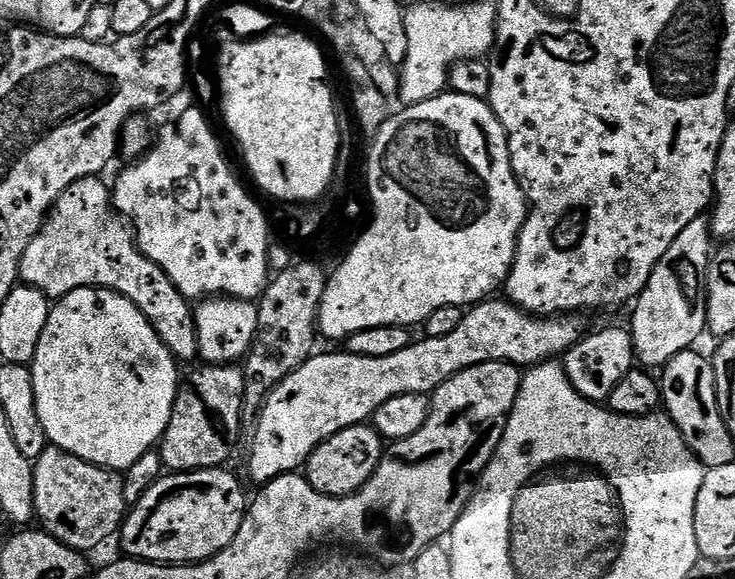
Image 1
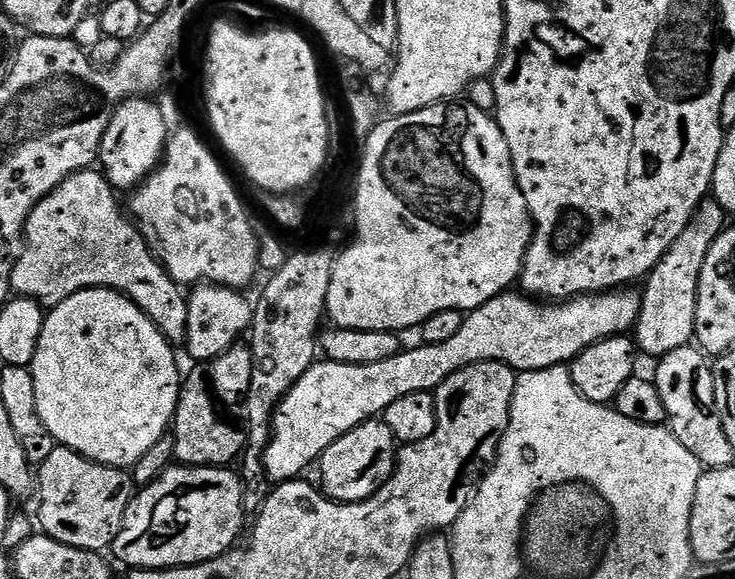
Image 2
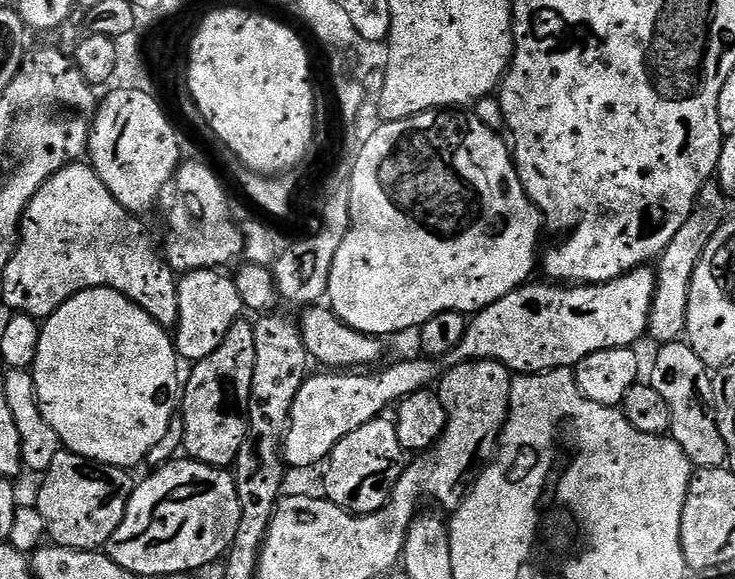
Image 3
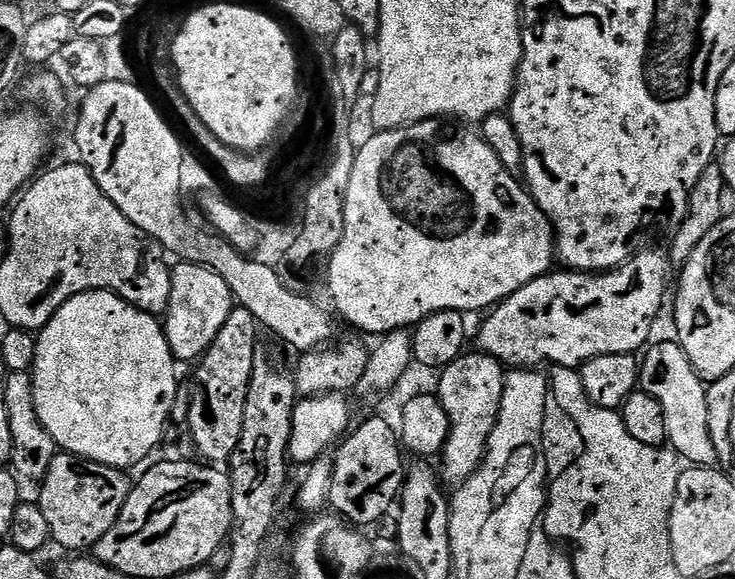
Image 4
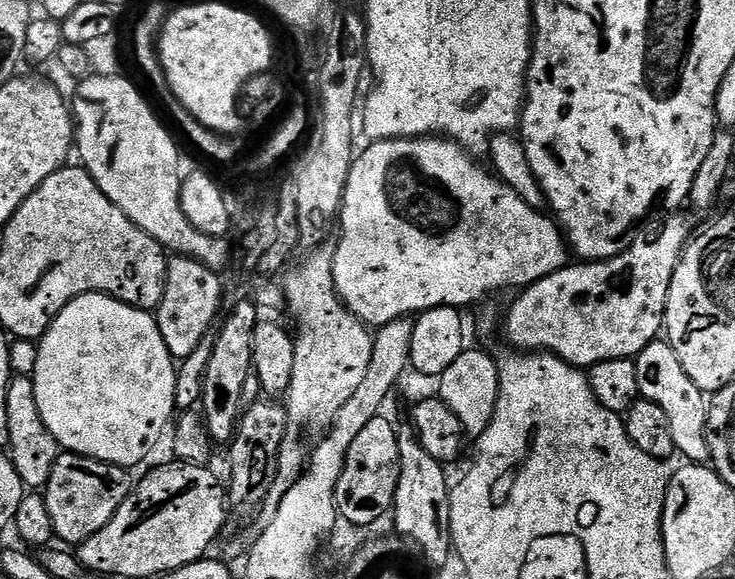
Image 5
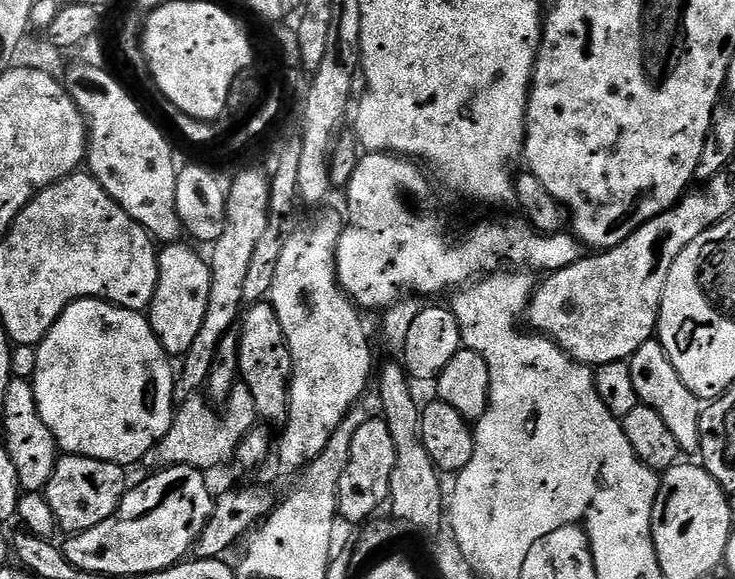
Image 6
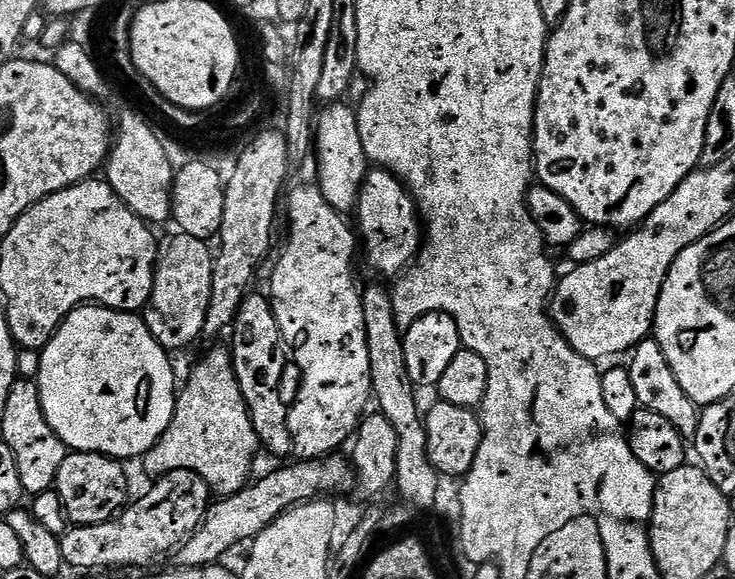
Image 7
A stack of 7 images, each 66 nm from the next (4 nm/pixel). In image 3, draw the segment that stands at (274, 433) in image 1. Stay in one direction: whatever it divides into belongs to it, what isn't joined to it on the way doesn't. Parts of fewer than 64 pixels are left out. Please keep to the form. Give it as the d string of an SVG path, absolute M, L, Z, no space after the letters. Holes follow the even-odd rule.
M651 267L635 268L633 272L605 284L557 286L552 282L536 283L529 282L522 288L515 288L506 294L506 298L475 313L468 320L462 342L458 342L456 349L447 356L447 363L454 365L464 364L468 360L496 360L513 374L539 374L572 370L578 362L582 362L582 358L598 350L631 348L639 345L640 339L645 339L656 289L656 274ZM432 358L419 359L404 360L401 364L392 364L389 368L381 367L379 370L369 371L367 374L361 374L356 370L324 370L321 371L321 376L309 375L302 390L298 390L298 398L294 398L294 406L288 419L288 431L284 433L282 455L285 465L289 469L312 468L315 464L323 465L334 450L334 446L338 446L338 442L342 442L342 438L346 438L346 434L358 430L358 426L366 426L366 422L387 413L384 411L388 407L389 411L410 394L423 392L429 386L435 385L442 376L442 368L436 365L439 363Z

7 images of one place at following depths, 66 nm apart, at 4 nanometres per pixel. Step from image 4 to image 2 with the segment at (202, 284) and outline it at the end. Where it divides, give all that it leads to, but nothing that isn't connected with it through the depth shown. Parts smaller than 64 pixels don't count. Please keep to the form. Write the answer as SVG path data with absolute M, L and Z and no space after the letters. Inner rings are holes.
M202 284L187 293L186 349L193 361L203 362L218 358L237 343L240 335L252 326L253 301L247 300L234 288L223 288L220 284Z

